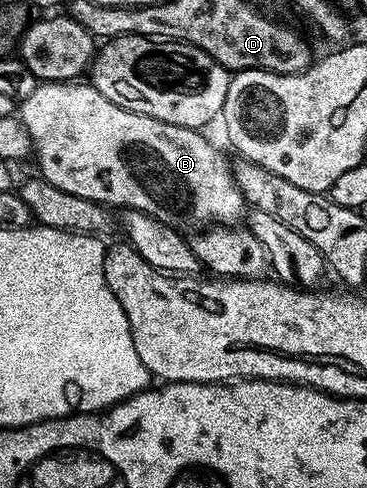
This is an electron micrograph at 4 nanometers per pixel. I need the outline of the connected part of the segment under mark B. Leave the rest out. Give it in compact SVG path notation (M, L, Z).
M74 80L72 82L41 82L35 88L35 92L31 92L31 96L27 96L19 104L19 117L22 124L27 128L27 132L31 136L33 141L33 154L35 159L37 158L37 166L39 169L40 177L46 178L51 184L55 184L55 188L63 188L63 192L71 192L71 196L83 196L83 200L91 200L92 202L98 202L100 206L107 206L110 208L120 208L121 210L138 210L139 212L147 212L147 216L155 216L155 220L159 220L163 224L168 226L176 226L178 228L184 227L184 222L189 226L201 226L197 228L205 228L210 224L220 224L222 226L233 226L234 224L246 217L247 214L247 203L245 197L241 194L241 189L237 187L237 181L233 175L233 167L230 159L225 159L207 139L204 138L204 133L201 130L192 130L191 128L179 128L175 124L163 124L163 120L155 120L151 116L143 116L139 112L127 112L127 108L119 108L119 104L111 104L111 100L107 100L107 96L103 96L103 92L99 92L95 89L88 81L85 80Z

